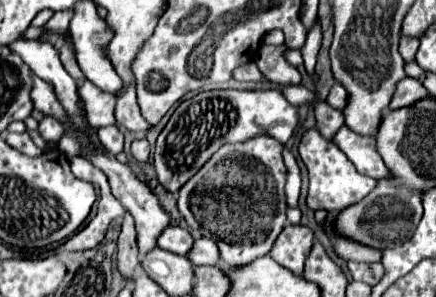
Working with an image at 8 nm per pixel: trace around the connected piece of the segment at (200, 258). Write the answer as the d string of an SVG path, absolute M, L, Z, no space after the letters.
M198 238L194 242L194 248L186 254L190 258L190 262L194 266L202 266L202 264L208 264L208 266L214 266L218 260L220 260L220 252L218 252L218 246L212 238Z

